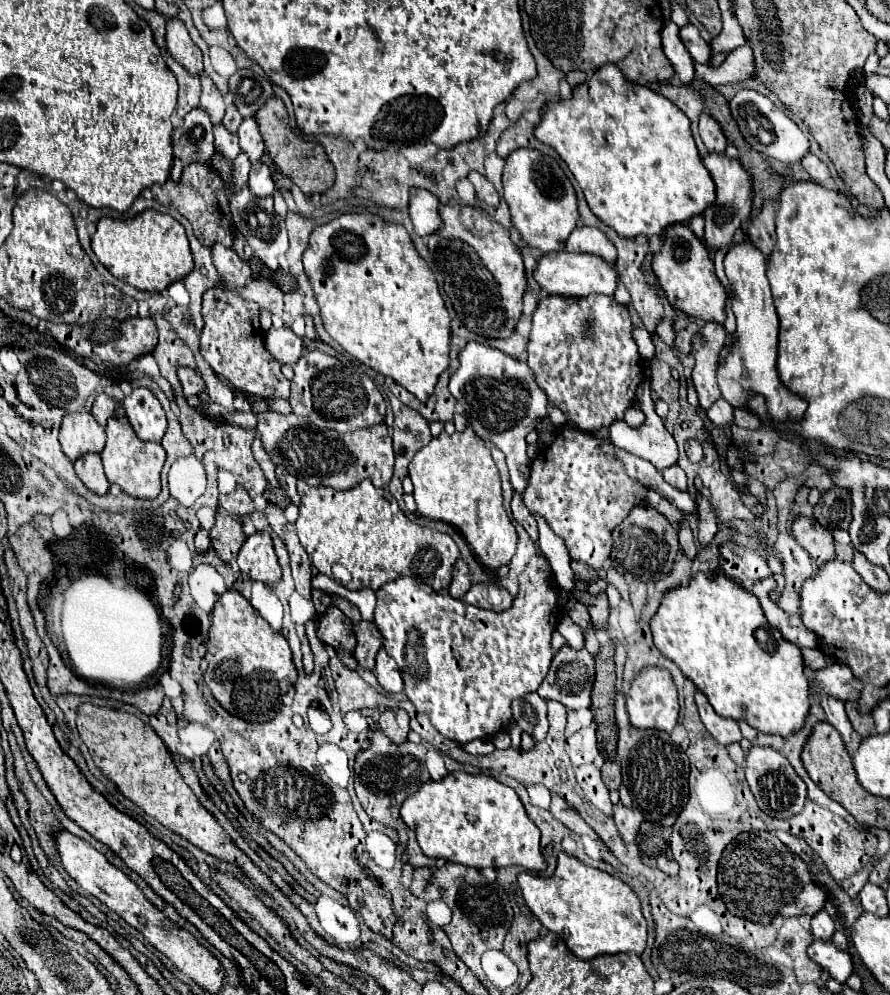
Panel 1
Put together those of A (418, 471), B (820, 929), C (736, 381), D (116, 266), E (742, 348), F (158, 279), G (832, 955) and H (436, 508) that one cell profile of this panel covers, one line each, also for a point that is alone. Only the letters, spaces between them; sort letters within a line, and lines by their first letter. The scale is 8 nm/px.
A H
B
C E
D F
G

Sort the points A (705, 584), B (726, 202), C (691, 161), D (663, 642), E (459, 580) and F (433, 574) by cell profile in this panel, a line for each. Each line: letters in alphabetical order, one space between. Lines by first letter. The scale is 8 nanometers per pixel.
A D
B
C
E
F

